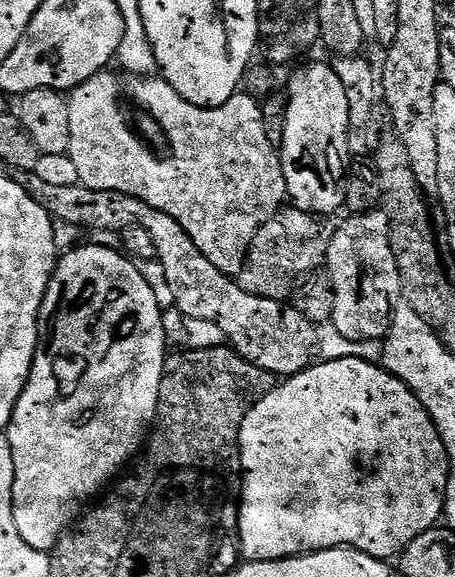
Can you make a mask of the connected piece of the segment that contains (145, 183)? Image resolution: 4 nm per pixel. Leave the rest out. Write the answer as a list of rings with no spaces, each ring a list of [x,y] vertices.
[[[104,72],[85,80],[76,90],[70,91],[67,98],[67,123],[69,124],[69,148],[67,155],[73,160],[74,167],[77,168],[77,176],[82,185],[89,188],[97,188],[105,192],[125,192],[134,198],[140,198],[145,204],[165,212],[165,216],[173,216],[177,224],[193,240],[193,244],[200,250],[214,266],[226,267],[226,262],[238,263],[244,257],[245,251],[251,244],[253,237],[270,218],[279,212],[280,208],[288,201],[287,185],[283,175],[283,160],[280,151],[269,140],[265,140],[265,128],[263,127],[263,107],[260,103],[253,101],[249,96],[241,92],[236,92],[225,104],[220,106],[194,106],[185,101],[179,93],[173,89],[162,76],[152,76],[150,78],[135,78],[131,86],[131,98],[143,110],[151,113],[151,118],[163,129],[163,134],[167,137],[167,142],[171,145],[171,155],[168,158],[159,159],[137,135],[131,131],[131,126],[127,123],[127,118],[123,115],[123,110],[119,107],[119,78],[112,72]]]

